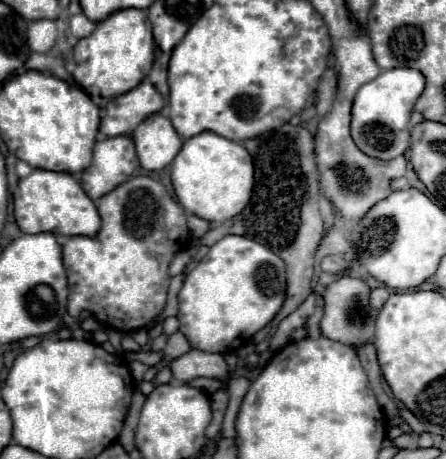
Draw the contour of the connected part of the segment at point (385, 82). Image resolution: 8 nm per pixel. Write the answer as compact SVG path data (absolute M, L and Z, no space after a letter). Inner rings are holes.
M392 68L382 72L376 80L364 84L352 104L352 138L356 146L380 160L392 160L404 154L410 146L410 114L414 102L424 90L424 76L414 68Z

